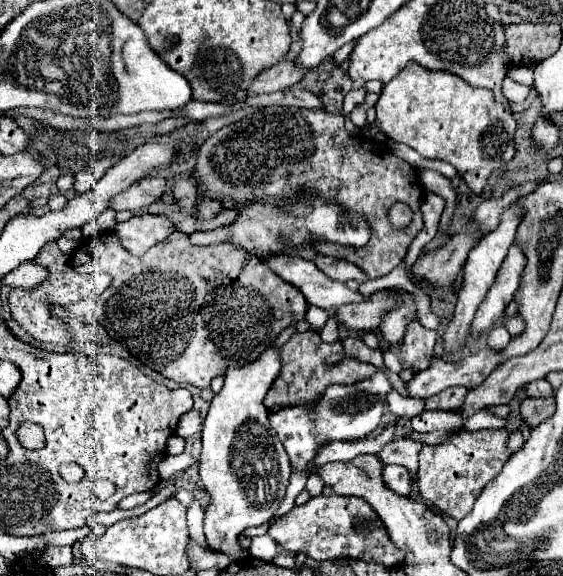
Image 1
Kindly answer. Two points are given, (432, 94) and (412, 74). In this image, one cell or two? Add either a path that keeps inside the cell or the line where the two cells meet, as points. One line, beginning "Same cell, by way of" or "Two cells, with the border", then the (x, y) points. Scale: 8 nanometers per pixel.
Same cell, by way of (413, 90)

